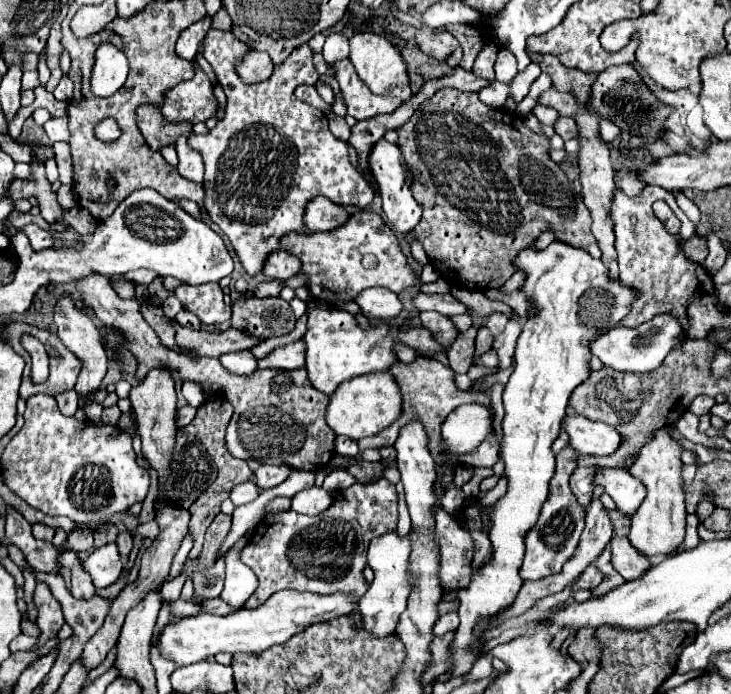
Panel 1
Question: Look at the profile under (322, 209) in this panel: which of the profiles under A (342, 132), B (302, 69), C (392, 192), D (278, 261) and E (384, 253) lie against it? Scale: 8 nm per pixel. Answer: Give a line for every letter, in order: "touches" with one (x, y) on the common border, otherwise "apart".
A: apart
B: touches (310, 201)
C: apart
D: apart
E: touches (331, 230)

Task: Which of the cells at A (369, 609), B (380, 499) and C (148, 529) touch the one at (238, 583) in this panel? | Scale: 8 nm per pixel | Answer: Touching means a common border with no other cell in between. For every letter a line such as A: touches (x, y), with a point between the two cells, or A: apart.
A: apart
B: touches (252, 572)
C: apart

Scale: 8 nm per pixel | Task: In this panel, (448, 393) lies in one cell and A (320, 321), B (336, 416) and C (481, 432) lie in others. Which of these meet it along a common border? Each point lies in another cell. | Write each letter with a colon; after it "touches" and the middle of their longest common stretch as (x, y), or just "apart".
A: touches (426, 357)
B: touches (401, 405)
C: touches (450, 413)

